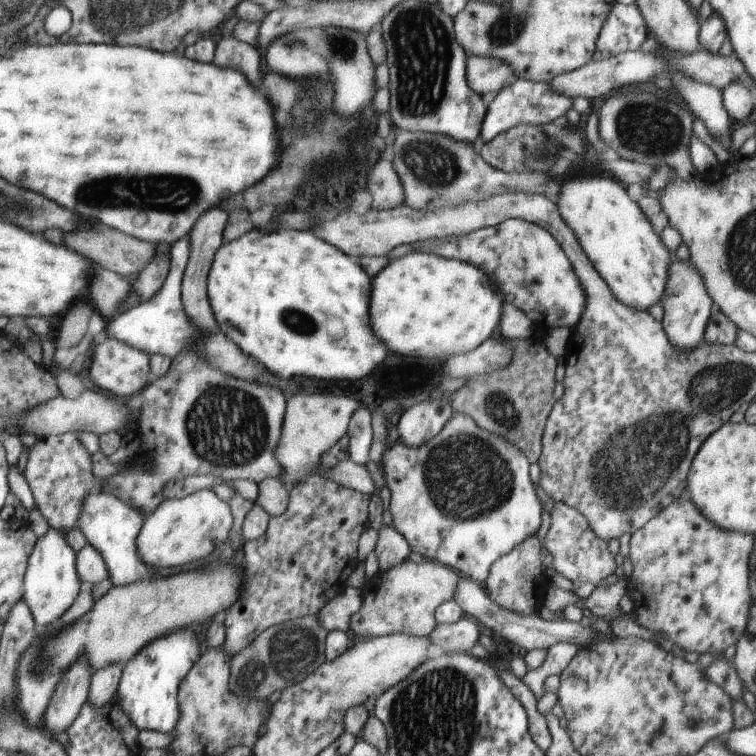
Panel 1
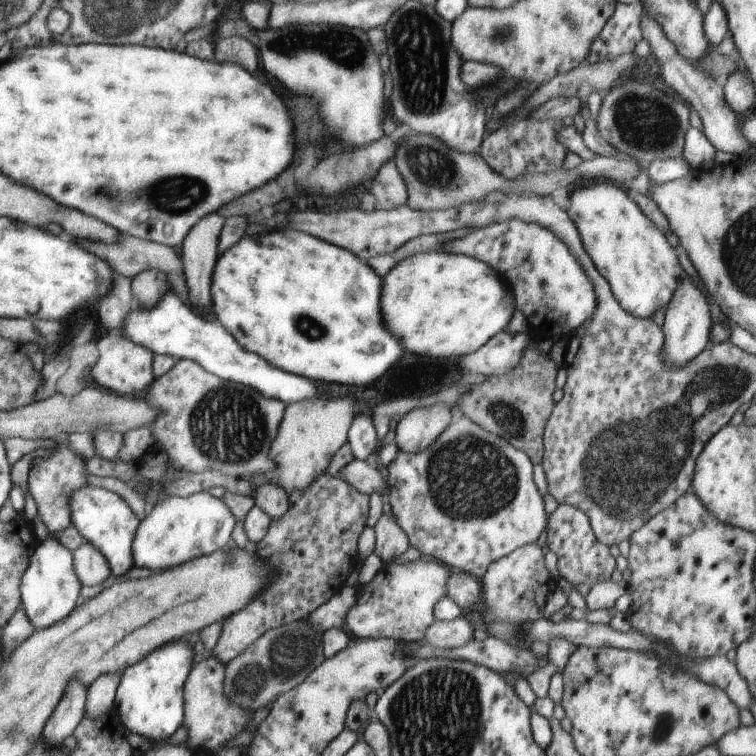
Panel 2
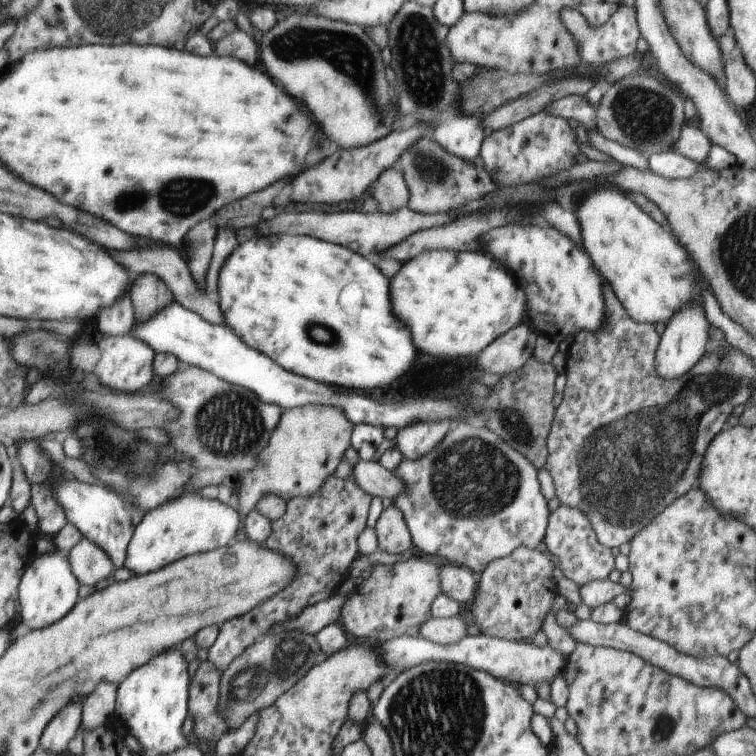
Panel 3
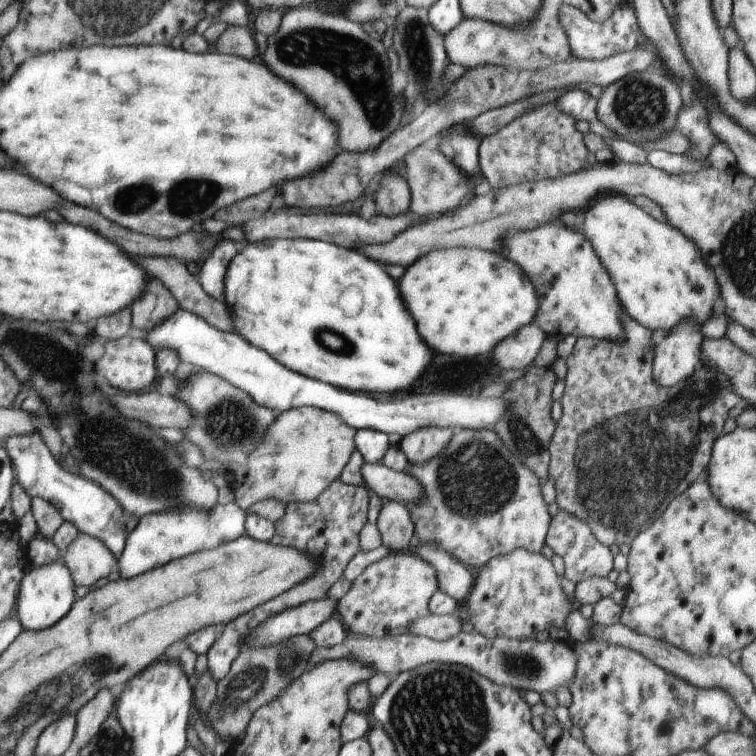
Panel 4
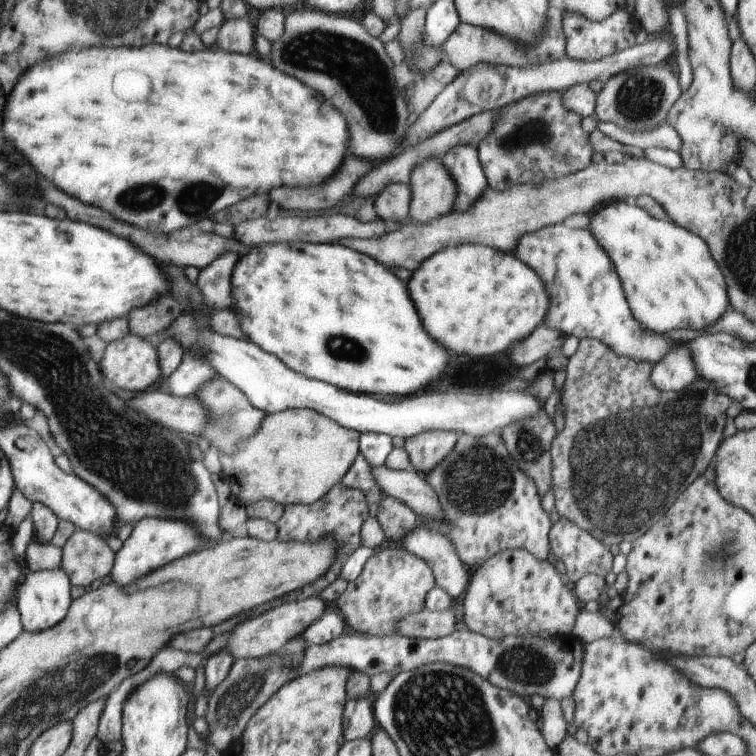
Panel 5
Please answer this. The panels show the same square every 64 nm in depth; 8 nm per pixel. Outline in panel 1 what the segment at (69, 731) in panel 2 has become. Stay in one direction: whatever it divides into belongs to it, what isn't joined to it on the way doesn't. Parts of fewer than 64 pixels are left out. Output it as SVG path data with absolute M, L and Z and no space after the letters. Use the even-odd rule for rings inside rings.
M86 656L81 657L64 673L63 680L55 690L54 700L42 720L42 727L50 737L54 738L56 734L68 730L74 722L88 700L92 675Z

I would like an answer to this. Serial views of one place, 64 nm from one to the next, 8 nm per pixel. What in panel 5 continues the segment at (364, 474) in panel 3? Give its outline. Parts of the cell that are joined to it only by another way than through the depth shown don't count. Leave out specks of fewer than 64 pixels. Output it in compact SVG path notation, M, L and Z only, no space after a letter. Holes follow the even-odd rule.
M386 465L371 467L372 478L376 480L382 494L400 500L409 506L417 516L442 518L442 504L436 492L428 486L423 473L417 471L394 471Z

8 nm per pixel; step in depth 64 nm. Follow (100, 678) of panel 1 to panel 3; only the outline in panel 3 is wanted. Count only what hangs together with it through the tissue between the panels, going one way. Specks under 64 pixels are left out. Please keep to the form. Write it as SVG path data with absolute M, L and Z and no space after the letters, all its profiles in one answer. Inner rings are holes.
M104 680L84 699L80 732L90 732L114 715L116 693L117 685Z

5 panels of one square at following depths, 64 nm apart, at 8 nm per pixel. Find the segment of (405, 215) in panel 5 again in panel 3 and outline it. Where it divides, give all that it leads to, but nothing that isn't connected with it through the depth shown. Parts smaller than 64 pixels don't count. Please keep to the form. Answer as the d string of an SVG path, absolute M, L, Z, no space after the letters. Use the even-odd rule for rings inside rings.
M397 166L386 168L374 183L372 196L378 200L378 211L392 213L407 206L409 188Z

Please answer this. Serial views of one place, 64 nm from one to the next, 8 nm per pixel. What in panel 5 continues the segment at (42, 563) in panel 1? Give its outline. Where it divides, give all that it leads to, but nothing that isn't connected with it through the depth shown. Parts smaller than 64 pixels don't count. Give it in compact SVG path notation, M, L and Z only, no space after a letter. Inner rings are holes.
M62 568L56 570L32 571L24 578L16 594L16 608L21 616L24 631L42 632L59 624L71 608L70 576Z

